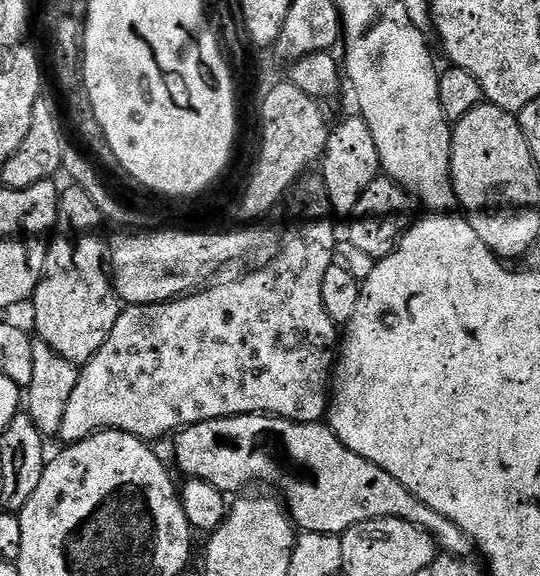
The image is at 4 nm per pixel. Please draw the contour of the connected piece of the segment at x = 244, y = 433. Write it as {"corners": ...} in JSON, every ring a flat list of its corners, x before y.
{"corners":[[249,413,239,417,221,417,190,425,186,429,178,430,173,441,174,457,178,460,179,467,186,472,185,476,200,479,216,487,221,493,241,494,245,490,242,488,252,484,253,481,267,481,268,484,275,485,282,492,281,500,290,515,291,522,303,533,341,535,356,523,374,521,378,517,391,517,404,519,428,531,443,554,469,558,475,552,474,542,466,532,456,527,456,523,432,511,428,503,424,503,419,497,414,497,400,482,392,479,388,471,356,455,356,451,348,451,348,447,340,443,340,439,332,432,329,424,309,425,299,421,289,421,283,417,267,417,265,413]]}

